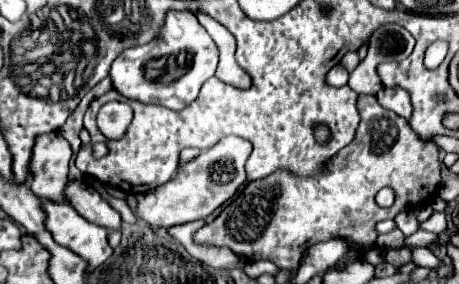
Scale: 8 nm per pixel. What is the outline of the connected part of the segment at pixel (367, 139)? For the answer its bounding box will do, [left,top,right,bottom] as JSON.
[194,96,440,268]

